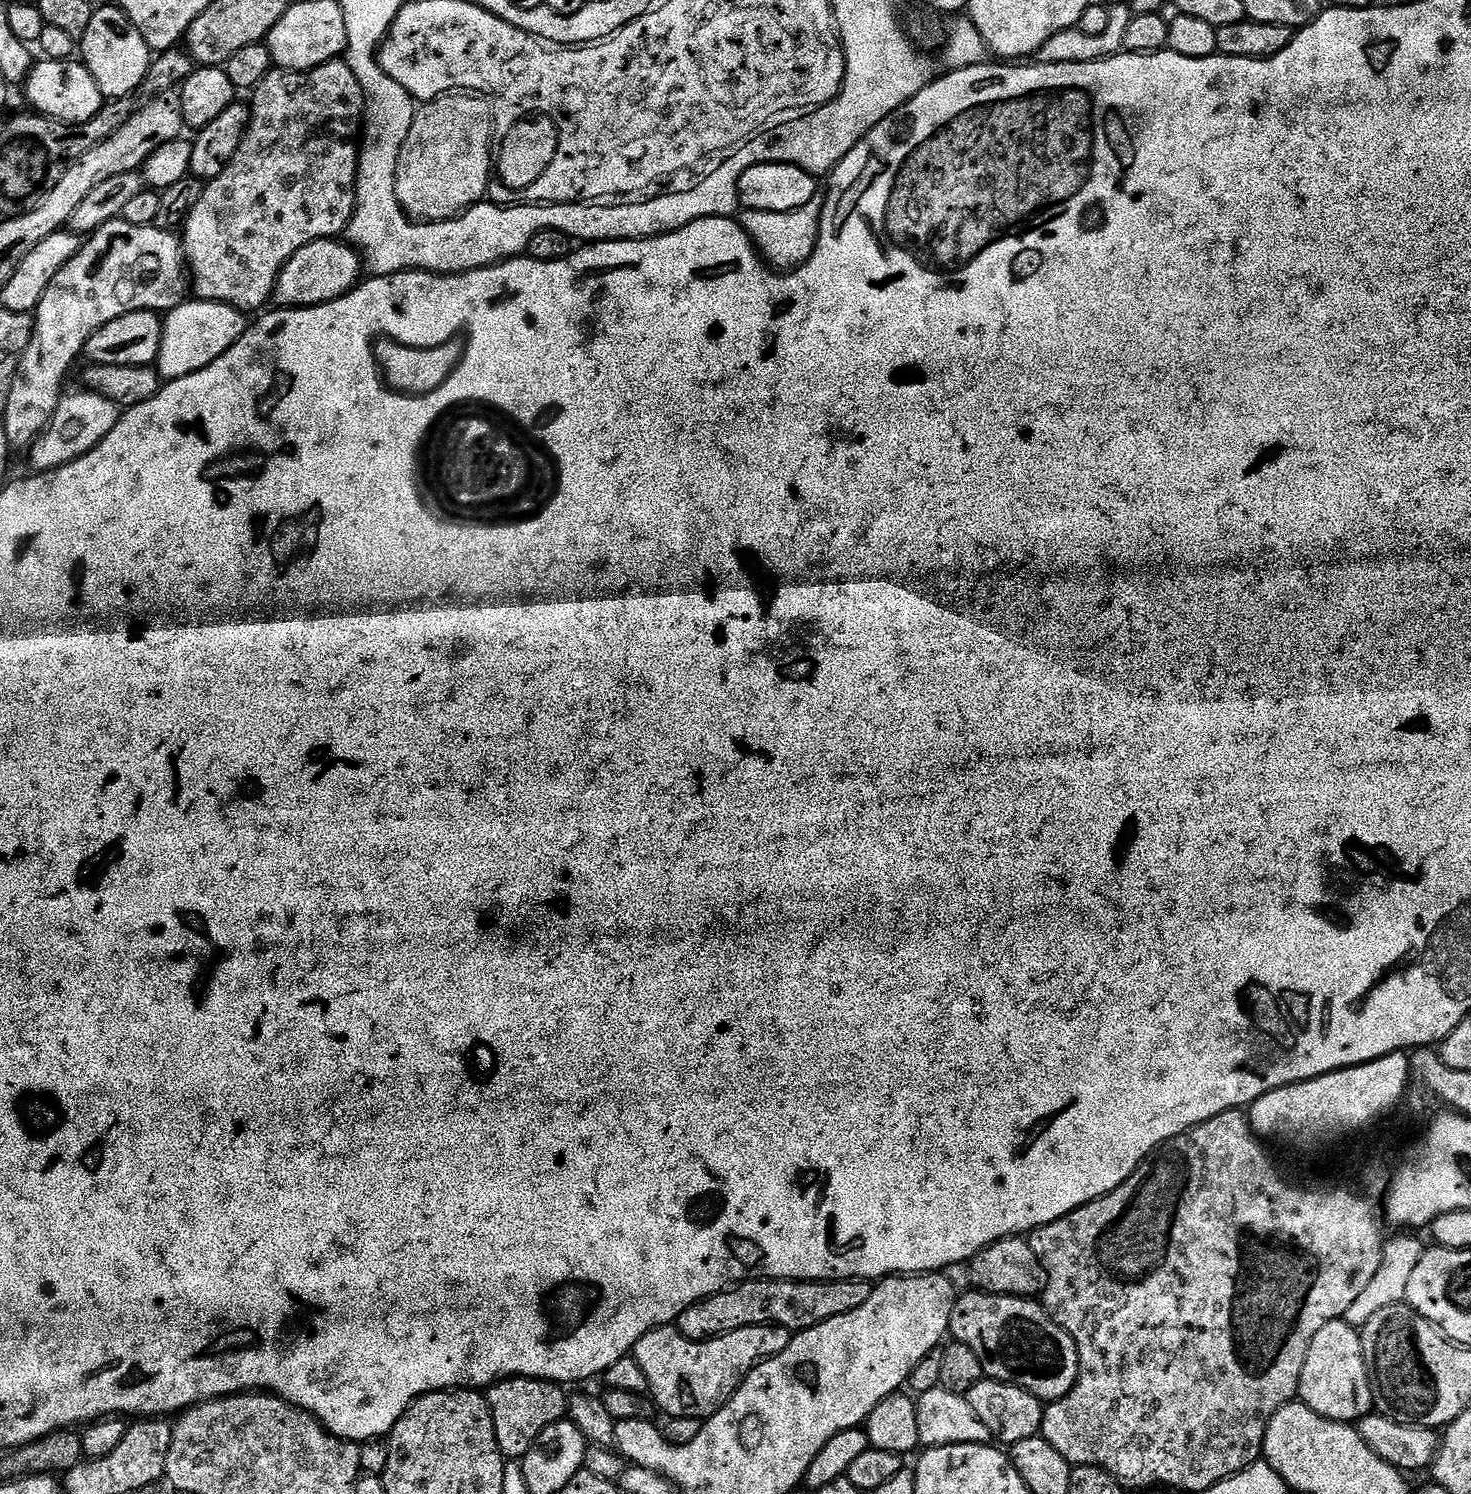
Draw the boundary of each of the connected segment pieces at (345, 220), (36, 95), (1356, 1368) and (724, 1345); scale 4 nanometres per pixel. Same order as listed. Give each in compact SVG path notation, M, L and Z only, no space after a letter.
M340 58L331 60L328 64L317 68L311 68L308 72L291 72L285 68L276 68L264 75L264 80L256 85L251 96L248 128L244 131L244 137L234 154L234 158L225 166L222 174L218 174L213 180L205 183L198 202L194 202L194 206L183 217L184 232L182 231L186 264L190 269L194 288L196 284L195 295L201 300L223 300L227 304L235 304L242 310L260 307L263 309L265 307L263 304L268 299L273 299L276 279L280 276L280 271L295 252L302 250L302 246L315 240L337 237L340 232L343 233L347 229L356 209L356 175L360 165L360 144L358 141L362 136L362 121L366 116L364 85L360 83L356 69Z
M41 59L26 77L28 100L41 116L49 117L65 125L84 124L92 120L104 108L106 97L100 82L90 69L79 59L50 60Z
M1344 1322L1321 1330L1308 1351L1306 1366L1302 1366L1299 1399L1304 1407L1323 1420L1345 1426L1355 1425L1373 1411L1372 1387L1368 1363L1364 1360L1364 1344Z
M772 1326L745 1327L735 1334L707 1342L693 1342L676 1330L657 1330L646 1333L638 1341L634 1359L646 1376L650 1397L666 1415L696 1420L699 1416L715 1416L725 1407L732 1387L733 1391L765 1358L785 1352L789 1343L789 1333Z

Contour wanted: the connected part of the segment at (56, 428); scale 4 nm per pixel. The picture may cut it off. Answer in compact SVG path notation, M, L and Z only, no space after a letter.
M95 390L84 391L86 392L76 392L73 396L61 395L60 404L56 407L56 413L52 415L52 421L30 446L32 464L36 467L33 469L61 468L71 460L77 460L79 456L86 455L91 448L103 442L104 435L120 419L121 409L112 397Z

